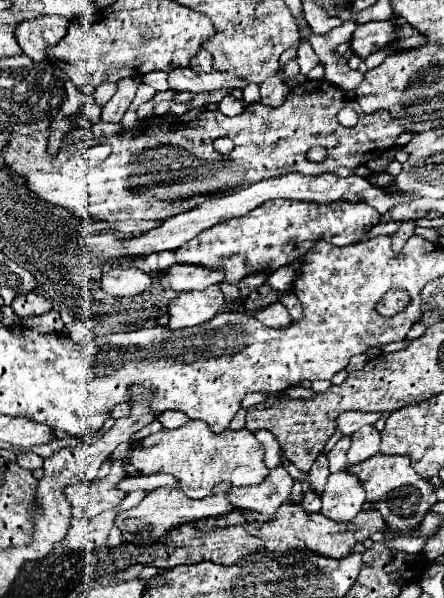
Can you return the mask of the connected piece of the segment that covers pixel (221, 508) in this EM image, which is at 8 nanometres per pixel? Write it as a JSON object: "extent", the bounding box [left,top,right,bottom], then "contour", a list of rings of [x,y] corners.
{"extent":[116,482,244,546],"contour":[[[220,482],[214,488],[214,492],[202,500],[192,500],[182,490],[158,490],[158,492],[154,490],[154,492],[146,494],[146,498],[138,506],[126,510],[124,514],[120,512],[116,516],[116,526],[120,528],[122,538],[126,542],[132,542],[136,546],[150,546],[150,544],[156,544],[158,540],[162,540],[174,526],[182,526],[186,522],[196,522],[200,518],[222,518],[230,512],[244,514],[244,510],[236,508],[228,500],[228,492],[230,492],[230,482]]]}

